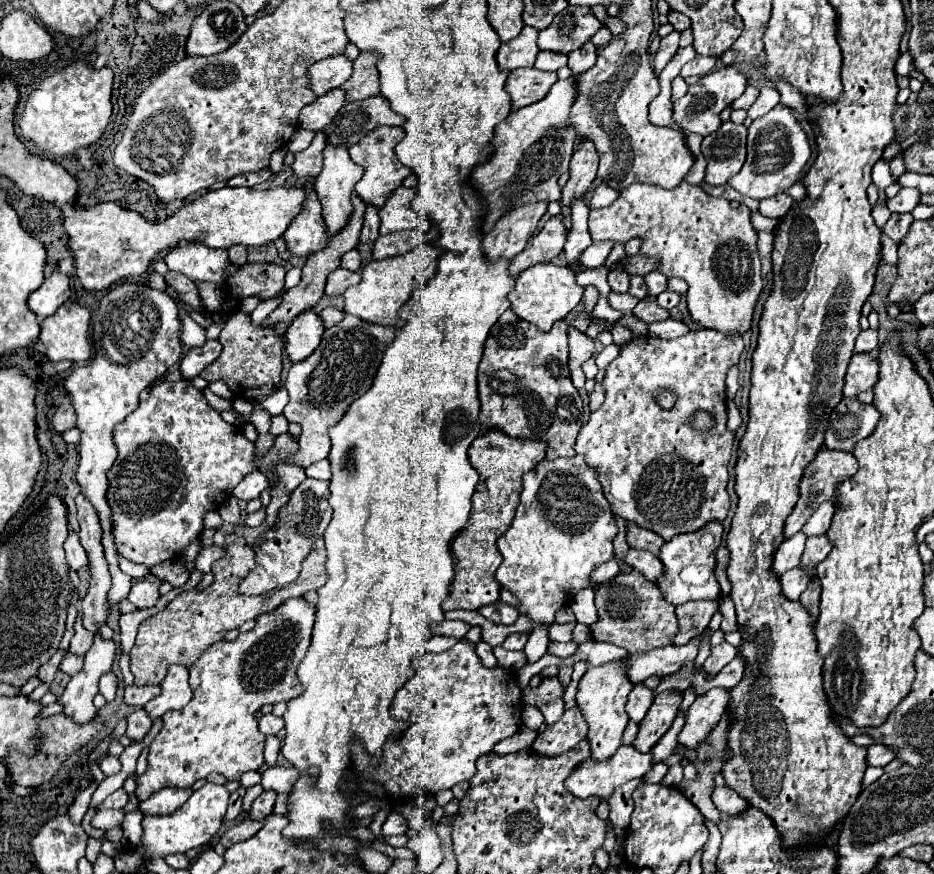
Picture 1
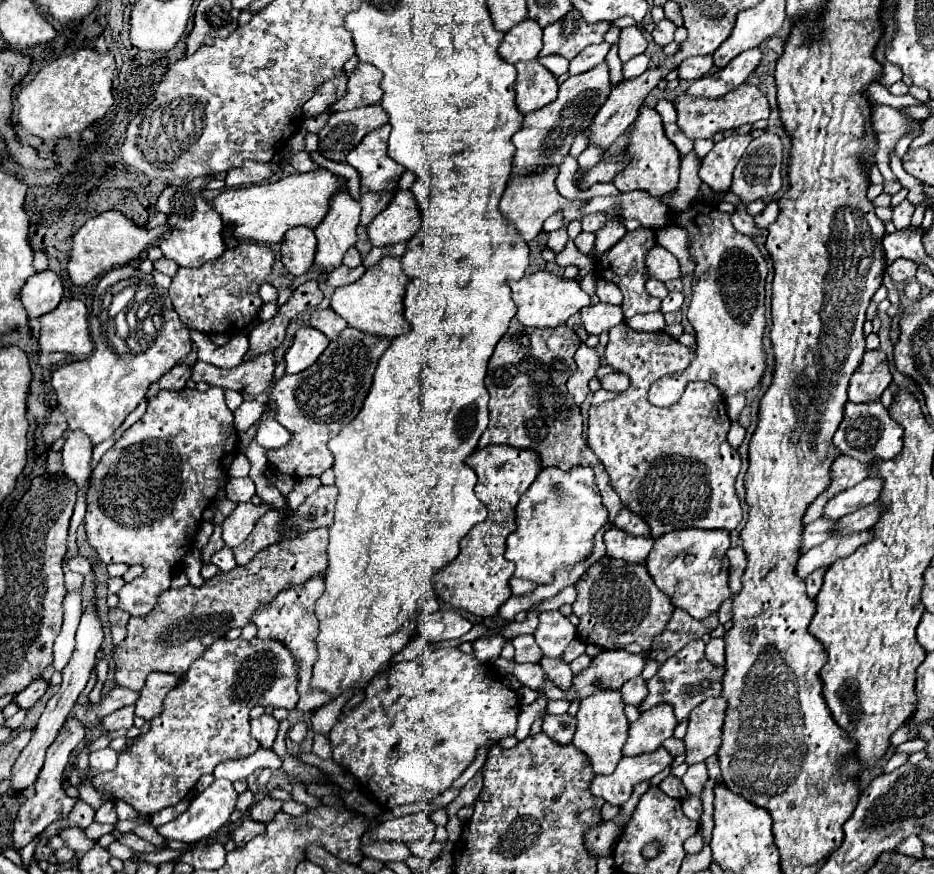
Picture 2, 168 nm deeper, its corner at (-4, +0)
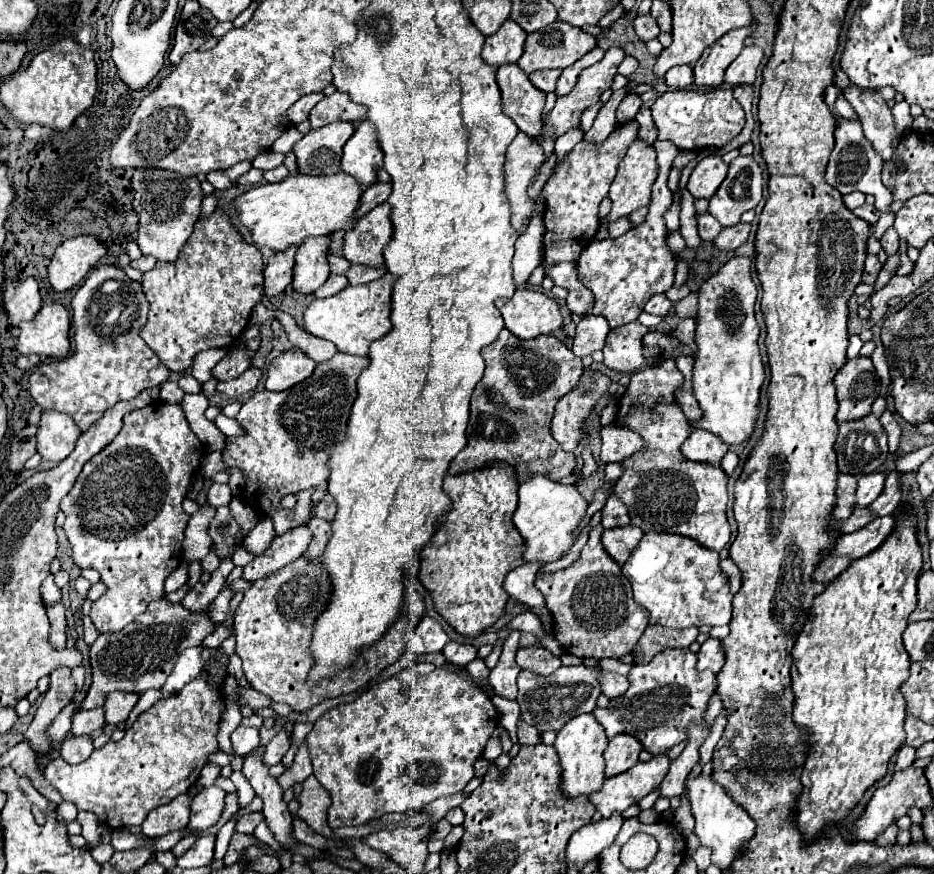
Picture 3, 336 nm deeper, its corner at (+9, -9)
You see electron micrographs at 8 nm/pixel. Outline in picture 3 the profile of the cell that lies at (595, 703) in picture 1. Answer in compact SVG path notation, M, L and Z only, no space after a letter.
M592 713L574 717L572 721L568 721L564 725L562 731L558 731L554 749L558 753L560 767L562 767L560 789L566 797L574 799L578 795L590 795L590 793L596 793L596 791L602 789L602 783L606 779L604 777L604 757L602 757L602 753L604 753L606 745L608 745L608 739L604 735L604 729L594 719Z

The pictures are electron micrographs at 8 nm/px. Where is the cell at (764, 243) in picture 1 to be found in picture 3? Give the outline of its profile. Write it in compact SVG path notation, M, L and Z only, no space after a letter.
M740 155L730 163L730 171L724 183L718 187L714 197L708 201L708 213L716 217L722 223L722 227L730 227L740 221L744 212L754 209L760 203L760 199L762 199L762 171L752 157Z

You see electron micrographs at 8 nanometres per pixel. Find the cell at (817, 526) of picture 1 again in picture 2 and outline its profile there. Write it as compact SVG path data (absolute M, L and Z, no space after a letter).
M869 476L867 480L859 482L857 486L849 488L847 492L841 492L839 496L833 496L829 502L827 502L827 508L823 510L823 518L827 520L839 520L859 508L865 508L867 504L873 504L877 498L879 498L879 492L881 492L881 486L883 482L873 476Z

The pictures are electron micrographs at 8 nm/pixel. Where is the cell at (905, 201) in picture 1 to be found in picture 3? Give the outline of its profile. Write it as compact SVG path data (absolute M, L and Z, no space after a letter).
M888 229L880 243L882 243L882 249L886 251L886 255L898 253L898 233L894 233L894 229Z

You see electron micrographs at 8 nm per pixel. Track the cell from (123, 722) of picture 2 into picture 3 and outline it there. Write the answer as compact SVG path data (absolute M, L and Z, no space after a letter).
M96 707L90 711L80 709L78 713L74 713L74 721L70 727L72 735L94 735L98 729L102 729L104 723L104 709Z

